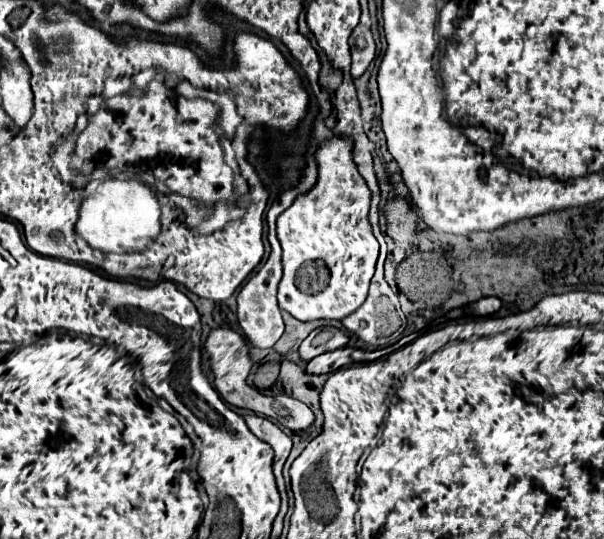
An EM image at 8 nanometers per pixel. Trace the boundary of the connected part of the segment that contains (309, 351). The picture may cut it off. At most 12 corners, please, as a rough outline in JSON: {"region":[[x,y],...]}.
{"region":[[332,325],[314,329],[300,345],[310,361],[348,345],[348,335]]}

